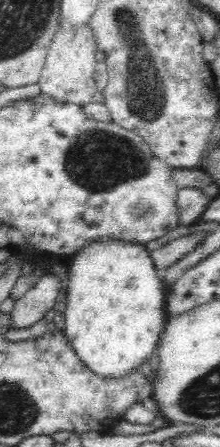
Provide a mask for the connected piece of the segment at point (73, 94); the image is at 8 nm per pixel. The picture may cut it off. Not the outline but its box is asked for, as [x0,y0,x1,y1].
[38,24,101,108]

